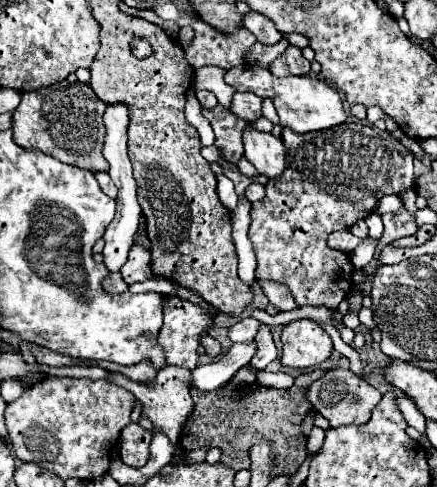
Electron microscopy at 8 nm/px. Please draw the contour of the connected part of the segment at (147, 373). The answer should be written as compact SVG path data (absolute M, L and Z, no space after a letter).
M138 363L132 367L120 367L120 369L112 369L112 371L122 371L126 377L130 377L132 381L138 383L150 383L156 377L154 367L150 367L150 363Z

